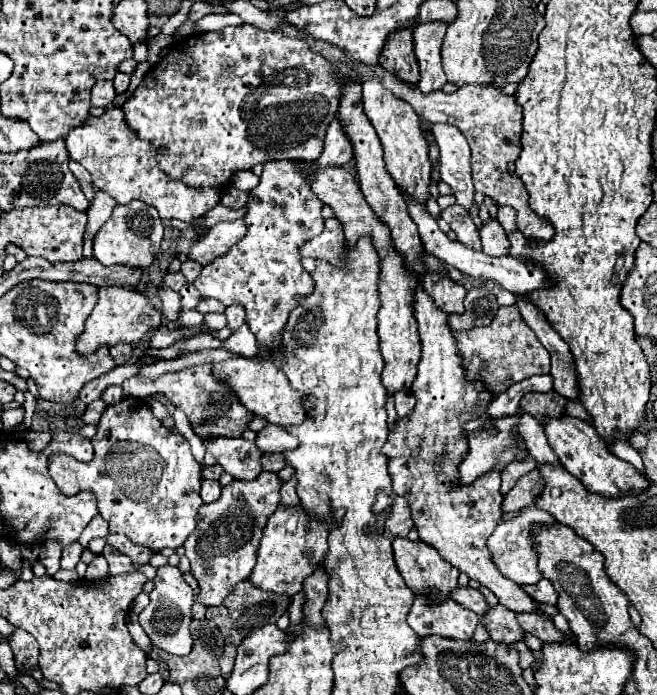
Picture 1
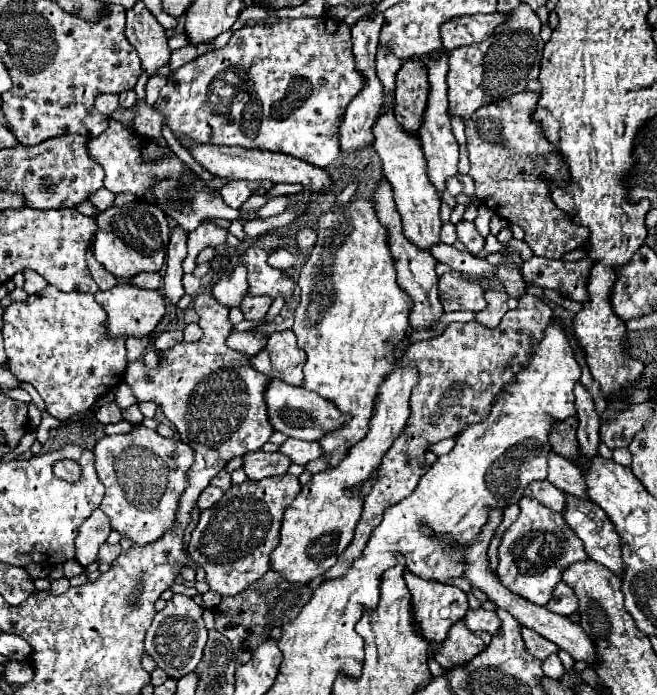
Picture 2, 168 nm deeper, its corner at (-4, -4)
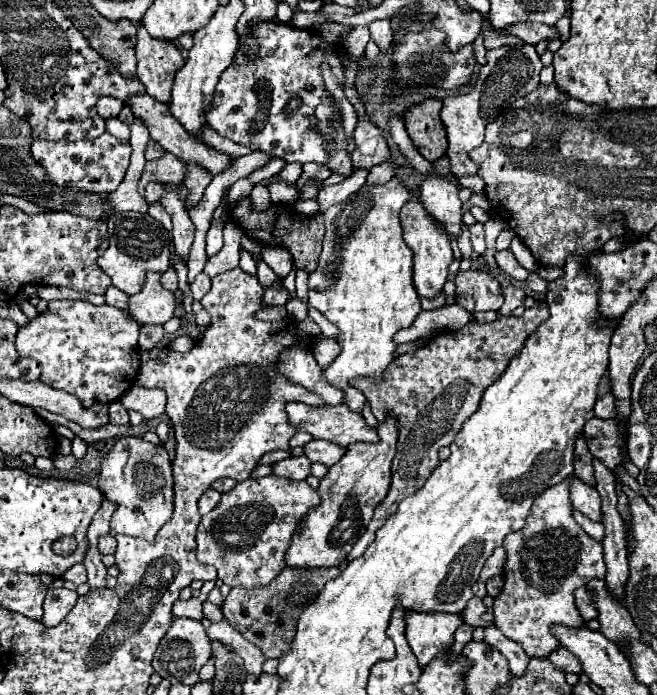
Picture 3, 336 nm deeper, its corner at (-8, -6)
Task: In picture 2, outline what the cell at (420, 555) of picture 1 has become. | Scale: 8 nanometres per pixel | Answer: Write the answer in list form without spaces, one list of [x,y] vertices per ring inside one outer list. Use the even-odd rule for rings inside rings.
[[[404,570],[404,580],[406,586],[412,594],[412,608],[414,608],[414,618],[420,626],[420,632],[426,640],[436,640],[442,642],[446,638],[448,628],[464,618],[466,610],[468,610],[468,600],[466,600],[466,592],[462,592],[460,588],[454,588],[452,584],[444,584],[444,582],[432,582],[426,578],[416,578],[416,574],[412,574],[410,570]]]

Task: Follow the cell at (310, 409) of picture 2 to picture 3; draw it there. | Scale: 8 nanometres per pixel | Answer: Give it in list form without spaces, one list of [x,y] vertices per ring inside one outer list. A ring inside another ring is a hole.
[[[292,402],[286,406],[288,412],[288,420],[292,426],[296,426],[296,430],[304,430],[308,434],[312,434],[314,438],[324,438],[330,440],[338,446],[350,446],[356,442],[376,442],[378,440],[378,432],[376,428],[368,426],[364,416],[360,412],[352,412],[346,404],[338,404],[338,406],[308,406],[302,402]]]

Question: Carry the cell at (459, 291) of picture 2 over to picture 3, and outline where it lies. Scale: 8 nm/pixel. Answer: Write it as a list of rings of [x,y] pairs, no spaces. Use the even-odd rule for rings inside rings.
[[[468,270],[456,278],[458,306],[468,312],[498,310],[504,304],[500,282],[490,272]]]

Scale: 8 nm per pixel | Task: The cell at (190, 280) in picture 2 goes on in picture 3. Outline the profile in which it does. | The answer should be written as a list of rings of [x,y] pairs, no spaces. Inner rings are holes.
[[[198,274],[196,280],[190,284],[190,290],[194,294],[194,300],[202,300],[202,296],[210,290],[210,276],[208,274]]]

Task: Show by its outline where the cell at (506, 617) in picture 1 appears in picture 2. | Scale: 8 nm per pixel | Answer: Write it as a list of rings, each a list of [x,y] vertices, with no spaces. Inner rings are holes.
[[[526,626],[520,628],[520,634],[522,634],[522,638],[524,638],[524,644],[526,644],[528,654],[532,654],[532,656],[536,656],[536,658],[540,658],[540,660],[544,660],[546,656],[558,652],[558,646],[556,646],[556,644],[552,644],[550,640],[542,638],[540,634],[528,630]]]

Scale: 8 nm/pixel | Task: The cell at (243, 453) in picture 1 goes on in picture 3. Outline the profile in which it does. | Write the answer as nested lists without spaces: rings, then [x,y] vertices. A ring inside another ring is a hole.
[[[290,456],[272,466],[272,474],[290,478],[290,480],[306,480],[310,474],[310,460],[306,456]]]

